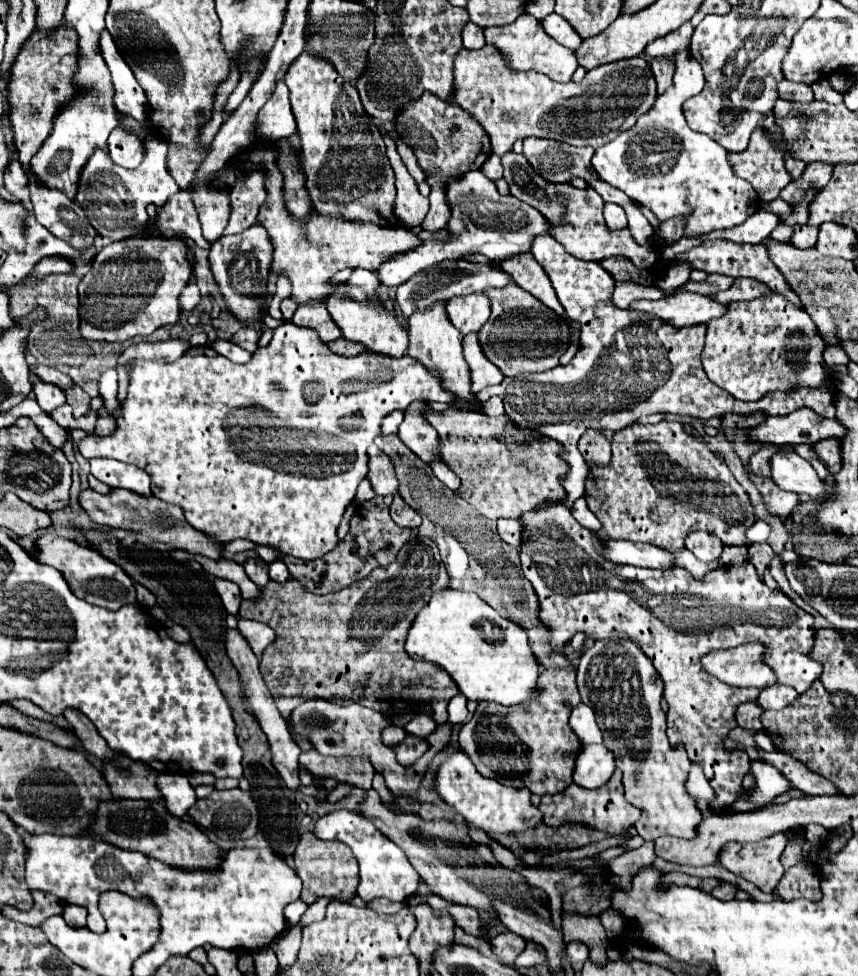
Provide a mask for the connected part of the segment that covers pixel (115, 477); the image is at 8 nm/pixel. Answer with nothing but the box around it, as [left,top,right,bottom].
[90,458,152,498]

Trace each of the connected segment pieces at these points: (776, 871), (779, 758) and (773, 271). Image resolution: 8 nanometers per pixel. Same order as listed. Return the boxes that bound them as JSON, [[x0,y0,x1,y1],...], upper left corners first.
[[718,836,786,892],[758,750,840,796],[670,240,800,306]]

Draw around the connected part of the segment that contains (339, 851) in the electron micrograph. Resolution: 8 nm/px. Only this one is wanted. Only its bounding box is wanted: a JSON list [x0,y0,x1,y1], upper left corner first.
[294,832,360,904]

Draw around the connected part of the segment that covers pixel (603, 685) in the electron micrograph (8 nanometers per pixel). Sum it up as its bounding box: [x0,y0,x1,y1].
[576,640,702,840]

